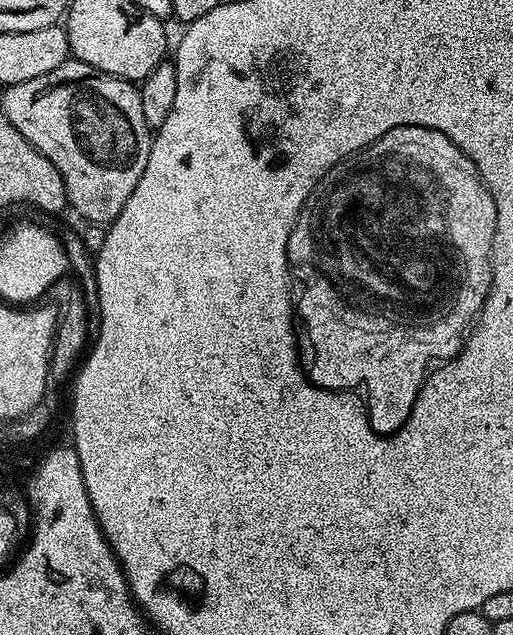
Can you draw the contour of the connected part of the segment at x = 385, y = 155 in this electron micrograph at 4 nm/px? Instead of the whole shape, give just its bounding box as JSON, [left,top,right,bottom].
[289,125,497,435]

